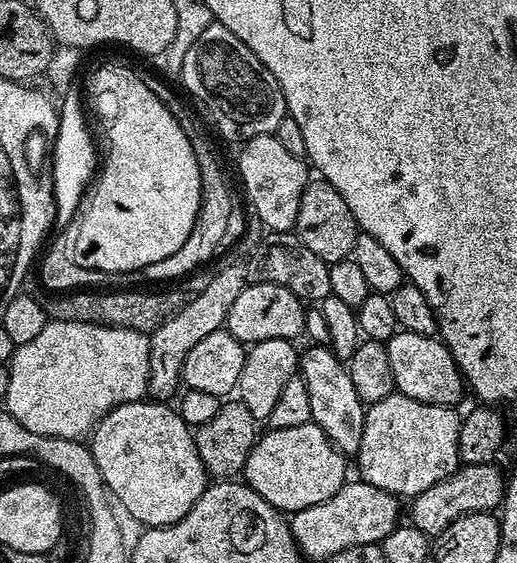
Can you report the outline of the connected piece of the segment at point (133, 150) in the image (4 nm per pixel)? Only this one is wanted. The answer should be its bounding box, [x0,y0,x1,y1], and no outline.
[72,85,202,275]

